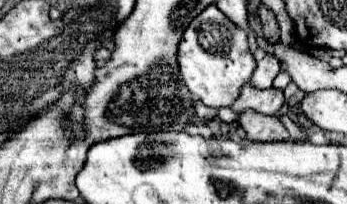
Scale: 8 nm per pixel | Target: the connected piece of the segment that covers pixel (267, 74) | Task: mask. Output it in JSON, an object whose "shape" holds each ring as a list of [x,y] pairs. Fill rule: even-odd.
{"shape":[[[270,55],[262,57],[258,61],[258,67],[256,67],[252,79],[250,79],[250,85],[254,89],[268,89],[268,87],[272,87],[272,81],[278,75],[278,71],[280,71],[280,63],[276,59],[272,59]]]}

